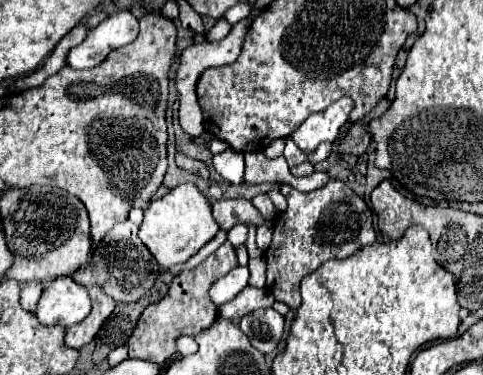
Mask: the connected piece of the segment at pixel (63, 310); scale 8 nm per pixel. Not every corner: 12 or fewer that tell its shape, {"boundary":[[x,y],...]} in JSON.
{"boundary":[[57,277],[41,295],[41,325],[71,327],[91,311],[87,289]]}

